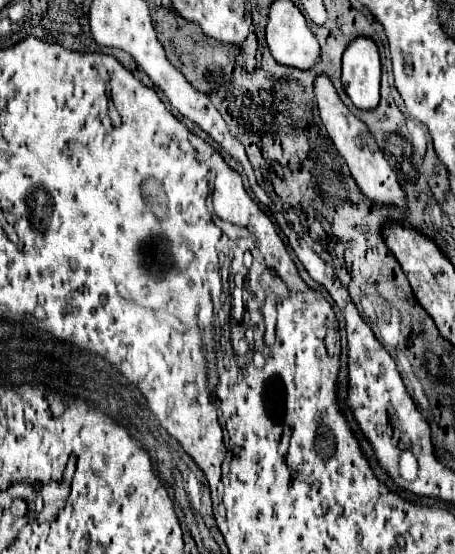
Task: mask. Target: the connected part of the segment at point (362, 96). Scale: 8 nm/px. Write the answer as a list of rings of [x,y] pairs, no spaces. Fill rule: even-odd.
[[[355,38],[343,52],[343,88],[359,110],[373,110],[379,104],[381,62],[377,44],[371,38]]]

